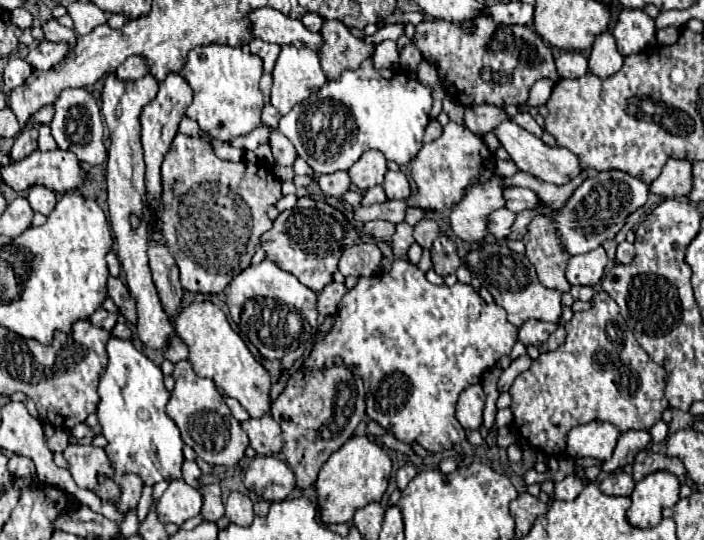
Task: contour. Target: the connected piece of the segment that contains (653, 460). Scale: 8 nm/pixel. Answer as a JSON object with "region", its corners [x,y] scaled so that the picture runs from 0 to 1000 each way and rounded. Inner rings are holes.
{"region":[[[911,835],[902,846],[902,857],[899,857],[899,887],[911,891],[916,880],[930,876],[930,872],[950,872],[967,894],[976,883],[976,872],[973,872],[973,865],[970,865],[970,857],[964,850],[947,846],[947,843],[936,843],[936,839],[925,839],[925,835]]]}

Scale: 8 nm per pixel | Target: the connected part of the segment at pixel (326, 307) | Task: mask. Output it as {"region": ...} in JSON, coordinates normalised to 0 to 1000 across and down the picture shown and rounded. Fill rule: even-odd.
{"region":[[[467,524],[464,531],[459,531],[459,539],[450,543],[450,576],[456,587],[473,583],[476,569],[482,565],[482,554],[493,543],[493,531],[487,524]]]}

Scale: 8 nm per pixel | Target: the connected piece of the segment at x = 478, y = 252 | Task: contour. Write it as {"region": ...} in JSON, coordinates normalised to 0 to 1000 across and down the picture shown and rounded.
{"region":[[[683,450],[678,461],[661,472],[663,498],[678,509],[683,528],[700,546],[703,561],[714,569],[732,606],[740,606],[749,591],[783,594],[791,598],[797,591],[797,543],[791,535],[777,535],[766,524],[760,494],[749,483],[746,472],[726,465],[717,450]]]}

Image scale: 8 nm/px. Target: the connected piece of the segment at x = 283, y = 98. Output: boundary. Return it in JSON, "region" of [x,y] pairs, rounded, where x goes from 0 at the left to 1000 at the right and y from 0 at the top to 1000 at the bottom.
{"region":[[[399,87],[393,120],[388,131],[385,194],[408,213],[422,191],[433,187],[445,169],[464,154],[453,102],[436,94],[433,87]]]}

